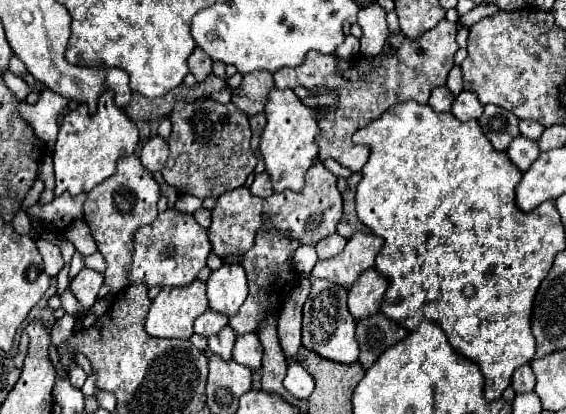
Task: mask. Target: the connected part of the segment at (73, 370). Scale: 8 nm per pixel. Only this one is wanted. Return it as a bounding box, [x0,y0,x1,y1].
[67,363,87,387]

